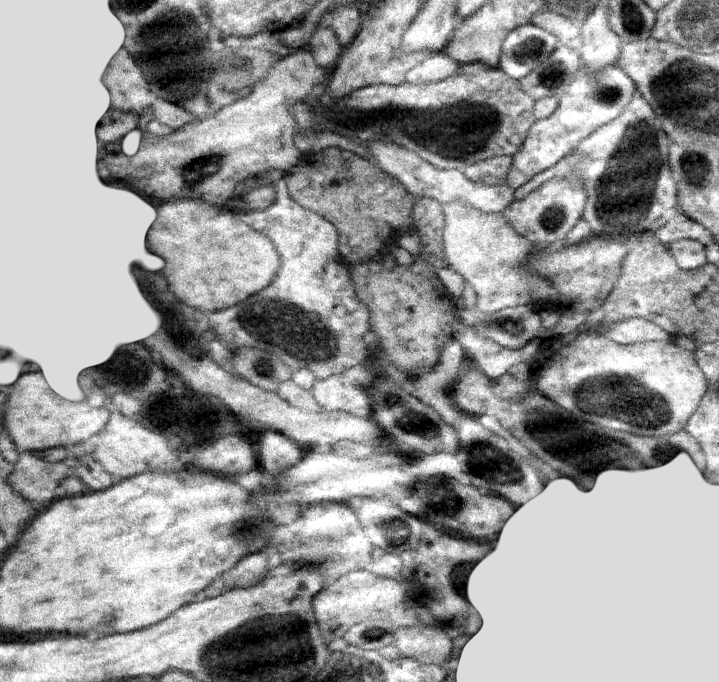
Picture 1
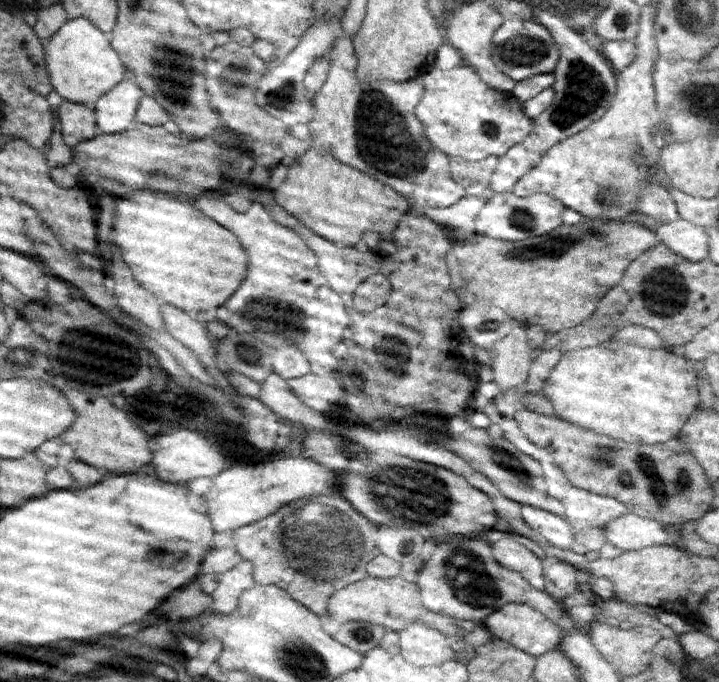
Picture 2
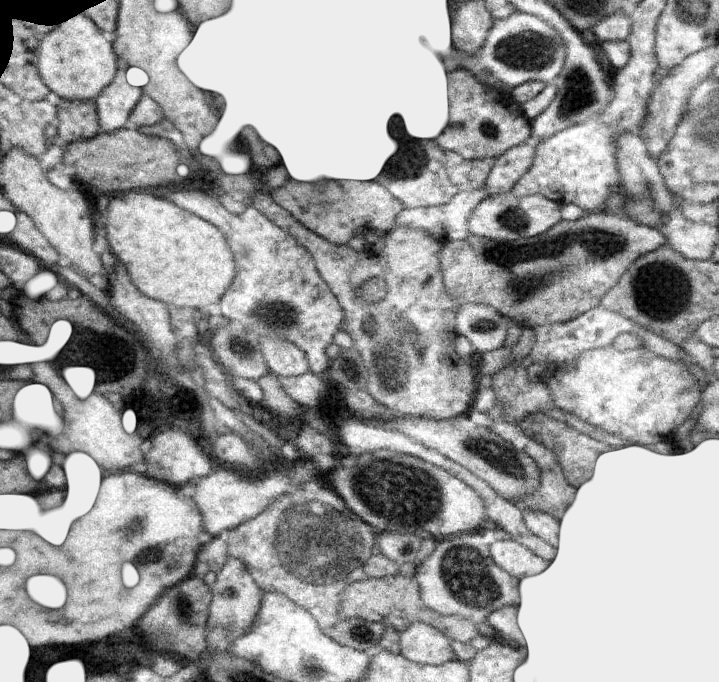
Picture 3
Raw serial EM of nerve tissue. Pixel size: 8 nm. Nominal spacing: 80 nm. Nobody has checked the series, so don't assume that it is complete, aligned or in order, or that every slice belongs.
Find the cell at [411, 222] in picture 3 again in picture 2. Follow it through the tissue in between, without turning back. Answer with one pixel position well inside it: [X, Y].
[461, 218]

